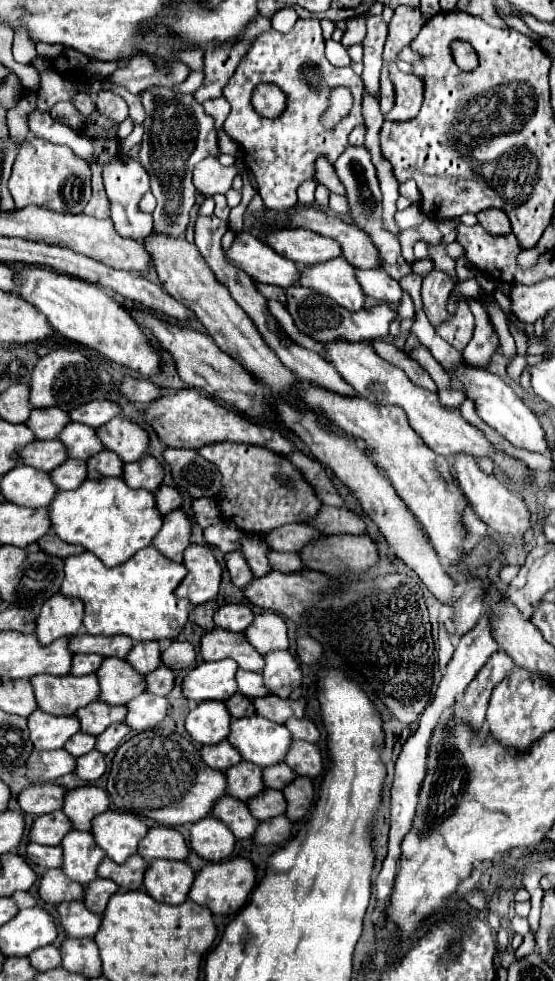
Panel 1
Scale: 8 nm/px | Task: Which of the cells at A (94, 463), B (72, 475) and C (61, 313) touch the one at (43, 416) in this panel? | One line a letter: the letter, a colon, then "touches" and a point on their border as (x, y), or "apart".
A: apart
B: apart
C: apart

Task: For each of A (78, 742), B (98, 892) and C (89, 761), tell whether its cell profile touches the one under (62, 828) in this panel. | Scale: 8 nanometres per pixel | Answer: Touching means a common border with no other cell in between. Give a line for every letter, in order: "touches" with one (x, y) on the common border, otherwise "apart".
A: apart
B: apart
C: apart

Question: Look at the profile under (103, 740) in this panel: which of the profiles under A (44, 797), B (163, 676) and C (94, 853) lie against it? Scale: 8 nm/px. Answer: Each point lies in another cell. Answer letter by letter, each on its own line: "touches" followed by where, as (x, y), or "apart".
A: apart
B: apart
C: apart

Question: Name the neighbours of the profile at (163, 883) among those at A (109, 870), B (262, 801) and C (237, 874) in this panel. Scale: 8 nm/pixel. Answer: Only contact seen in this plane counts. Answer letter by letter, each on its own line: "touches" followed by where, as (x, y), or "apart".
A: touches (144, 875)
B: apart
C: touches (192, 885)

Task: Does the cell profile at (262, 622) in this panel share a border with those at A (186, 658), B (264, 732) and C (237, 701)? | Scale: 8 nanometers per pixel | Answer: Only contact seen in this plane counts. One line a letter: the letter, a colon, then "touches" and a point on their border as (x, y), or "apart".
A: apart
B: apart
C: apart

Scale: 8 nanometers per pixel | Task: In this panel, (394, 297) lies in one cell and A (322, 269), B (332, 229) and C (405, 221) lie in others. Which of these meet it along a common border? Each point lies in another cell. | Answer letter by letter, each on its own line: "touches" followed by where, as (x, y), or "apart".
A: touches (359, 283)
B: touches (367, 268)
C: apart

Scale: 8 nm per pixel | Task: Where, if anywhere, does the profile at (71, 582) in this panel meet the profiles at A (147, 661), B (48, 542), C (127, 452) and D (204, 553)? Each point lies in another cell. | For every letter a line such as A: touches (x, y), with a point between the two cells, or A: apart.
A: touches (145, 640)
B: touches (73, 555)
C: apart
D: touches (178, 586)

